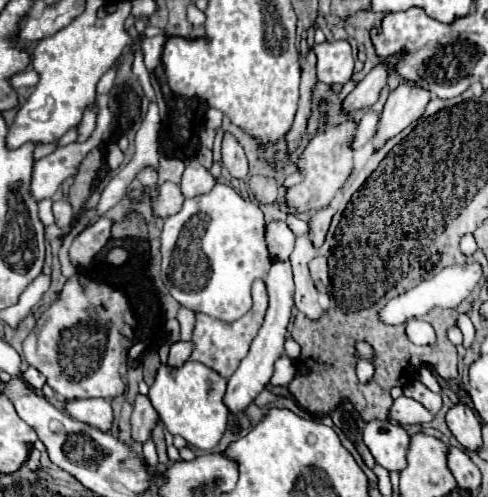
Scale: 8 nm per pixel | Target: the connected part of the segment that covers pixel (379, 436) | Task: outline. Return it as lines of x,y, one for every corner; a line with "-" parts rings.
372,420
364,428
364,444
370,448
376,464
388,472
400,472
406,468
406,450
410,436
392,420

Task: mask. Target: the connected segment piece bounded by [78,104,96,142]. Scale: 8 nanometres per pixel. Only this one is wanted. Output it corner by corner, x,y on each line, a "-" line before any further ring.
90,104
90,108
86,108
86,112
84,112
84,118
82,118
82,124
80,124
80,134
78,134
78,142
82,142
82,140
86,140
90,134
92,134
92,130
94,130
94,124
96,124
96,114
94,114
94,104

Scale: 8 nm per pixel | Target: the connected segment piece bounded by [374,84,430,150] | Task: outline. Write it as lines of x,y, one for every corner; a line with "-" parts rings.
400,84
396,90
392,90
378,120
374,150
380,150
390,138
400,134
406,126
414,124
422,116
428,102
430,92
416,88
414,84

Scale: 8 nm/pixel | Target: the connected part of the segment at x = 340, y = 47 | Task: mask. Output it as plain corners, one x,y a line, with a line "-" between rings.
324,40
322,44
314,44
312,52
318,58
318,80
320,82
324,82
324,84
346,84
350,80
352,70
354,70
354,58
350,52
350,44
346,40
334,40
334,42

